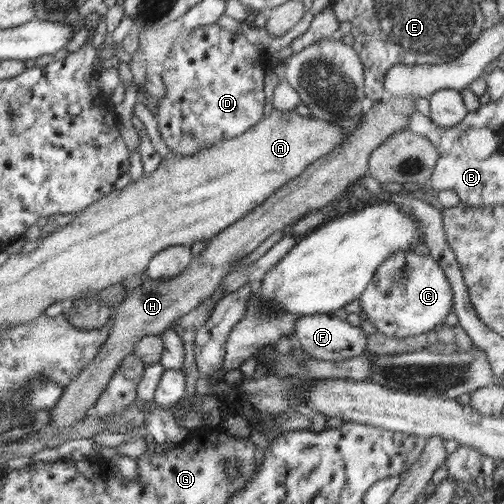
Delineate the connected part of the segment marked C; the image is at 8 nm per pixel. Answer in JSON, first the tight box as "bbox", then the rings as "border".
{"bbox":[358,250,453,338],"border":[[[395,250],[390,258],[386,258],[376,269],[358,301],[378,333],[398,338],[430,332],[436,326],[445,324],[446,316],[453,311],[453,292],[442,267],[430,255],[423,256],[412,250]]]}

